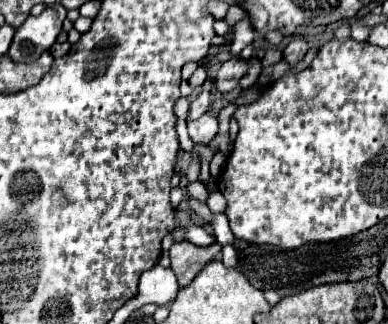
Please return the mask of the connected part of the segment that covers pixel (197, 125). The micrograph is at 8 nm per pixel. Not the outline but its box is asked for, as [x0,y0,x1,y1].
[188,113,218,145]

